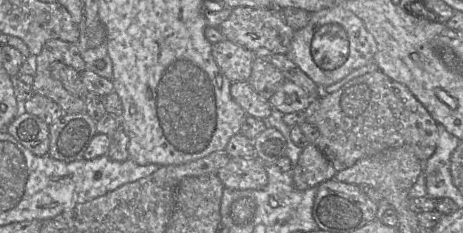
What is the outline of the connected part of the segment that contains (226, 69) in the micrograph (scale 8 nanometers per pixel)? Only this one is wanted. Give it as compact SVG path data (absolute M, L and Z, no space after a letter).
M224 39L212 45L212 55L220 70L232 83L249 80L256 53Z

